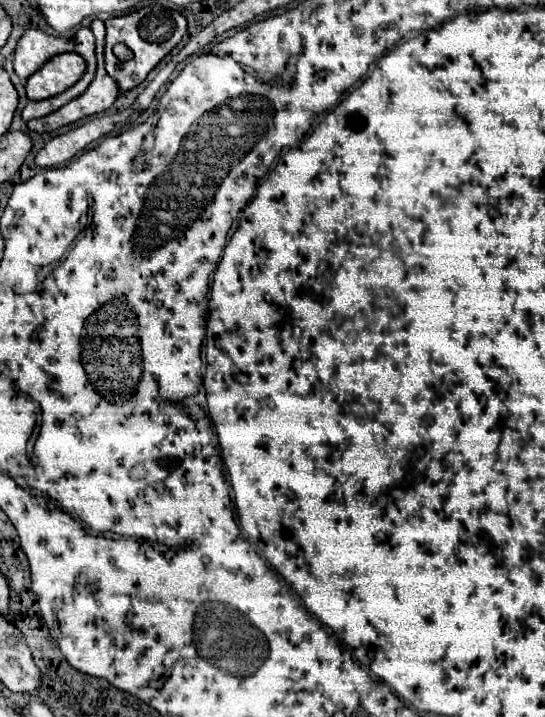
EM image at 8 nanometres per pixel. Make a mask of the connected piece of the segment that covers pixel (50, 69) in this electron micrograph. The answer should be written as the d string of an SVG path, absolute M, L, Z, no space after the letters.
M57 54L39 68L25 84L29 100L47 100L71 88L85 72L85 60L79 54Z

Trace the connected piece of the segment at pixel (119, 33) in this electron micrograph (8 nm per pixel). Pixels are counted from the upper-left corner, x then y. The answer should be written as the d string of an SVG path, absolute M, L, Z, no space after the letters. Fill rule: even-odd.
M149 4L133 14L127 16L117 16L117 18L109 18L105 22L107 26L107 42L105 42L105 68L107 74L111 78L117 80L121 92L127 92L131 88L135 88L137 84L141 84L147 74L181 42L181 38L187 32L187 20L183 14L179 14L177 10L169 10L163 8L161 4ZM115 44L125 44L131 52L133 58L131 60L119 60L111 48Z

